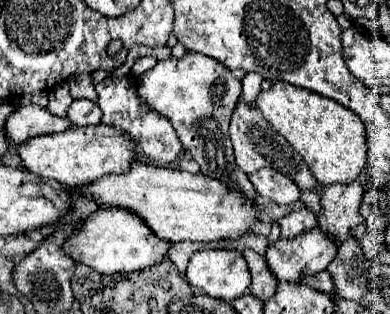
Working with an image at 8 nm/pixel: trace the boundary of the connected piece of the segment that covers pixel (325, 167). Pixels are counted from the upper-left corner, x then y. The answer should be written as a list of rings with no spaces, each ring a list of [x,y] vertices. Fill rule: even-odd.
[[[274,82],[270,90],[262,90],[254,106],[266,116],[276,132],[280,132],[294,150],[304,158],[318,184],[348,184],[366,170],[368,136],[360,116],[336,100],[288,82]]]

